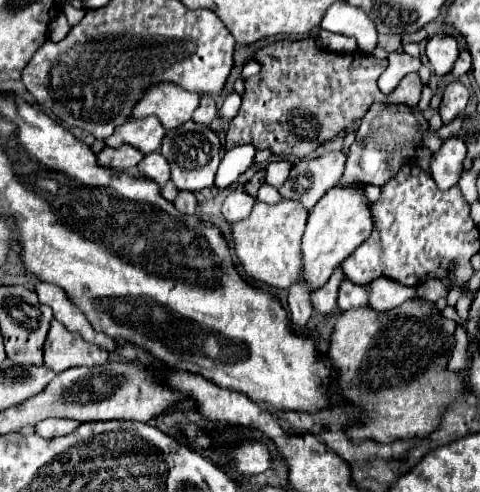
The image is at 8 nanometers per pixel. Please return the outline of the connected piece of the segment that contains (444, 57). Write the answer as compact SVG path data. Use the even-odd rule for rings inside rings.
M433 36L427 42L425 54L427 54L435 74L445 76L445 74L451 72L455 60L457 60L457 54L459 54L457 40L451 38L451 36Z

